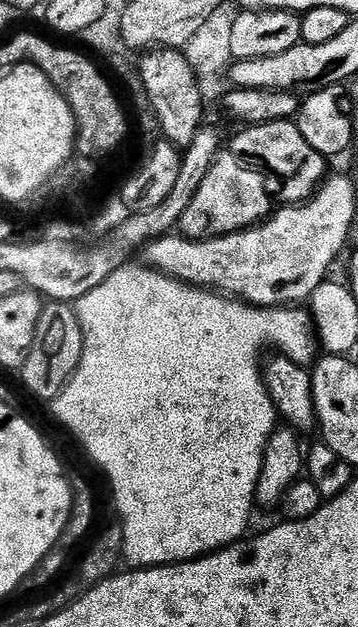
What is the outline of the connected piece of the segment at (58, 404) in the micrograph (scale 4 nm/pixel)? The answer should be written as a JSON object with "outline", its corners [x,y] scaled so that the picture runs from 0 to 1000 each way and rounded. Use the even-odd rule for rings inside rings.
{"outline":[[[344,421],[302,445],[291,445],[279,458],[246,464],[246,470],[212,482],[212,498],[229,517],[229,577],[170,630],[151,635],[145,651],[165,675],[207,689],[209,700],[229,708],[237,719],[268,719],[279,740],[296,742],[318,761],[318,769],[335,777],[335,785],[316,793],[313,802],[330,807],[330,818],[341,823],[335,836],[346,853],[341,885],[349,900],[388,907],[419,907],[427,901],[497,901],[508,895],[550,895],[556,888],[603,882],[690,855],[687,842],[698,837],[698,823],[707,821],[709,812],[715,813],[732,727],[749,700],[771,683],[765,638],[743,622],[737,589],[726,576],[721,582],[721,561],[729,560],[732,550],[771,550],[782,555],[774,558],[813,569],[818,576],[874,577],[883,530],[877,509],[852,491],[749,493],[690,486],[682,480],[489,448],[486,443],[464,442],[405,421],[363,421]]]}

